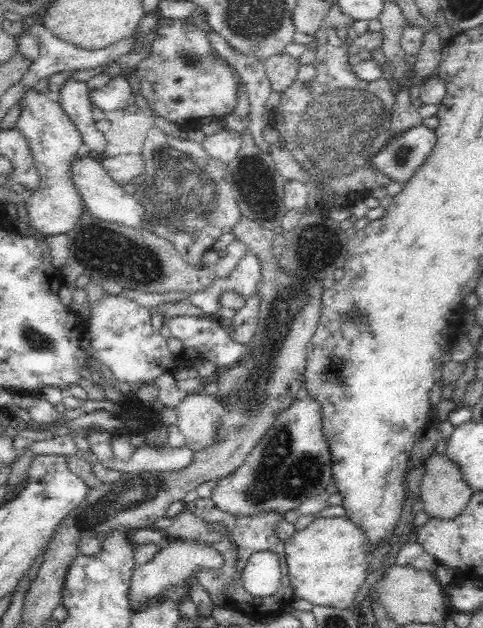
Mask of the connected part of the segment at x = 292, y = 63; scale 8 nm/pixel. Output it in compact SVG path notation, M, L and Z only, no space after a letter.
M287 53L277 54L265 60L264 68L272 91L283 94L290 90L290 87L297 82L300 66L299 59Z

